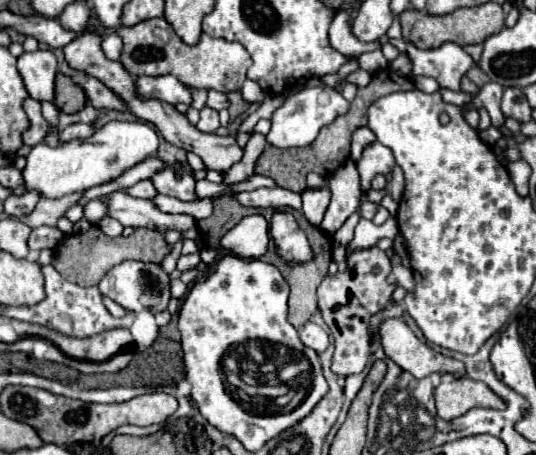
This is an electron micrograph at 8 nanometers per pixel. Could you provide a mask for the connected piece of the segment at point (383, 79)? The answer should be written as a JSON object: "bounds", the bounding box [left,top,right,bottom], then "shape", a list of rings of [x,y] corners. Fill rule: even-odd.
{"bounds":[255,69,415,193],"shape":[[[383,69],[383,71],[373,73],[371,83],[367,87],[357,89],[357,95],[351,101],[351,107],[349,107],[347,115],[341,115],[331,125],[323,127],[319,137],[307,147],[279,149],[279,147],[267,145],[265,151],[259,157],[259,163],[255,165],[255,173],[271,177],[283,189],[289,189],[289,191],[295,191],[295,193],[307,191],[307,173],[315,171],[319,175],[329,177],[335,169],[339,169],[347,161],[349,149],[351,149],[351,135],[353,135],[355,129],[359,129],[359,127],[363,127],[367,123],[367,109],[369,109],[369,105],[373,101],[377,101],[379,97],[385,97],[389,93],[395,93],[395,91],[411,91],[411,89],[415,89],[415,83],[413,83],[411,77],[401,77],[395,71],[391,71],[391,69]]]}

